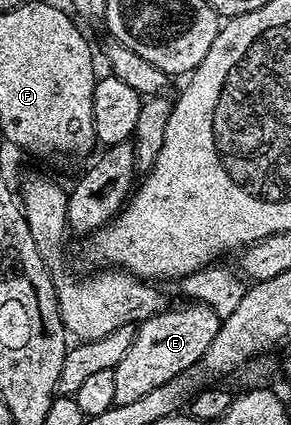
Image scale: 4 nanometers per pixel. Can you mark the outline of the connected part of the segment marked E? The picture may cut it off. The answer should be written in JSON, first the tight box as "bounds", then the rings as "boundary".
{"bounds":[113,301,220,406],"boundary":[[[194,301],[186,306],[190,307],[171,306],[169,310],[137,324],[132,345],[128,353],[124,353],[124,361],[113,370],[117,406],[140,401],[144,393],[152,393],[152,389],[172,381],[172,377],[180,372],[201,364],[208,345],[212,345],[212,337],[216,337],[220,320],[208,303]]]}

